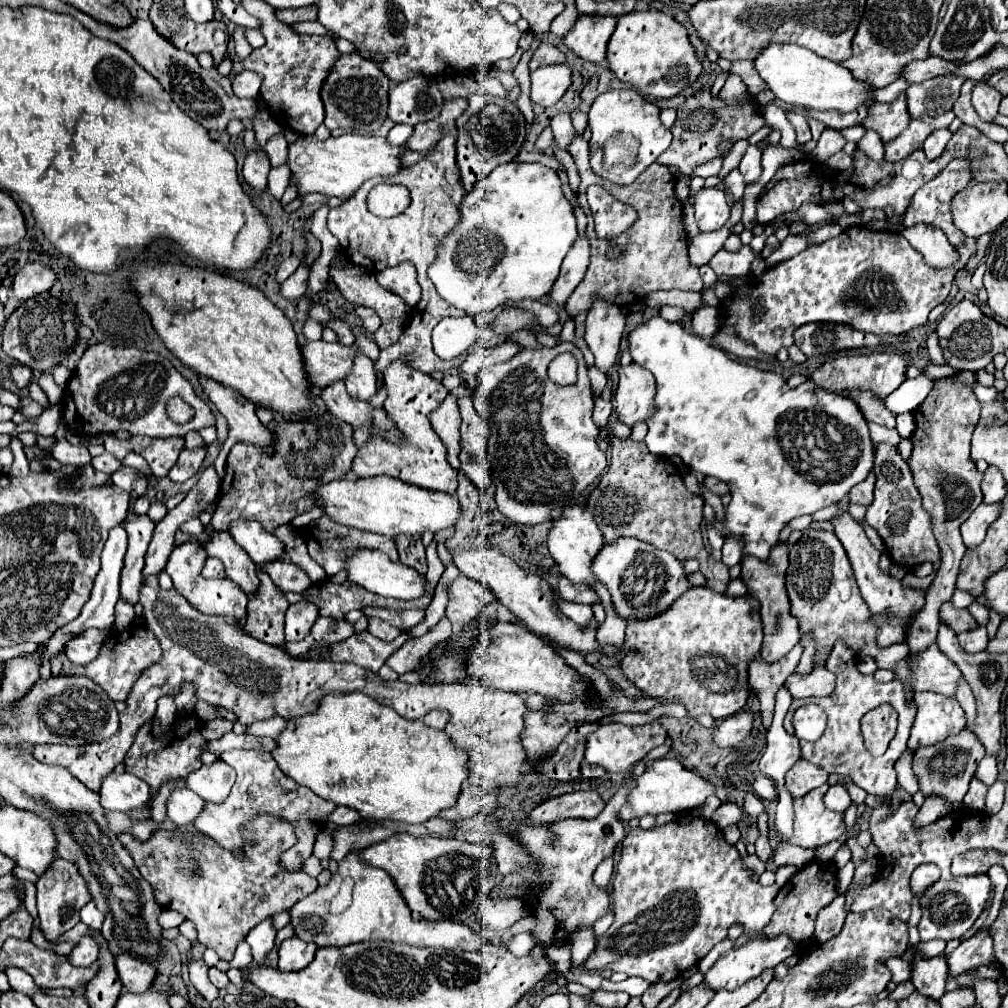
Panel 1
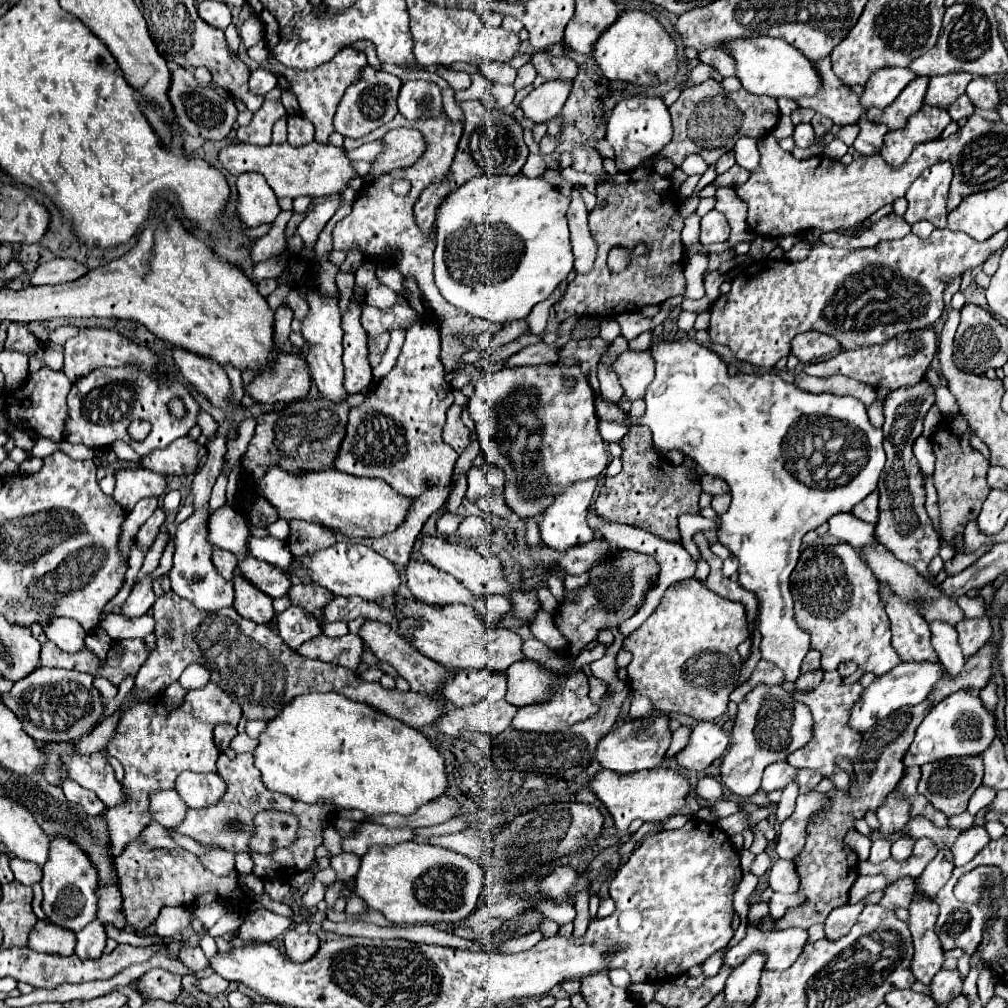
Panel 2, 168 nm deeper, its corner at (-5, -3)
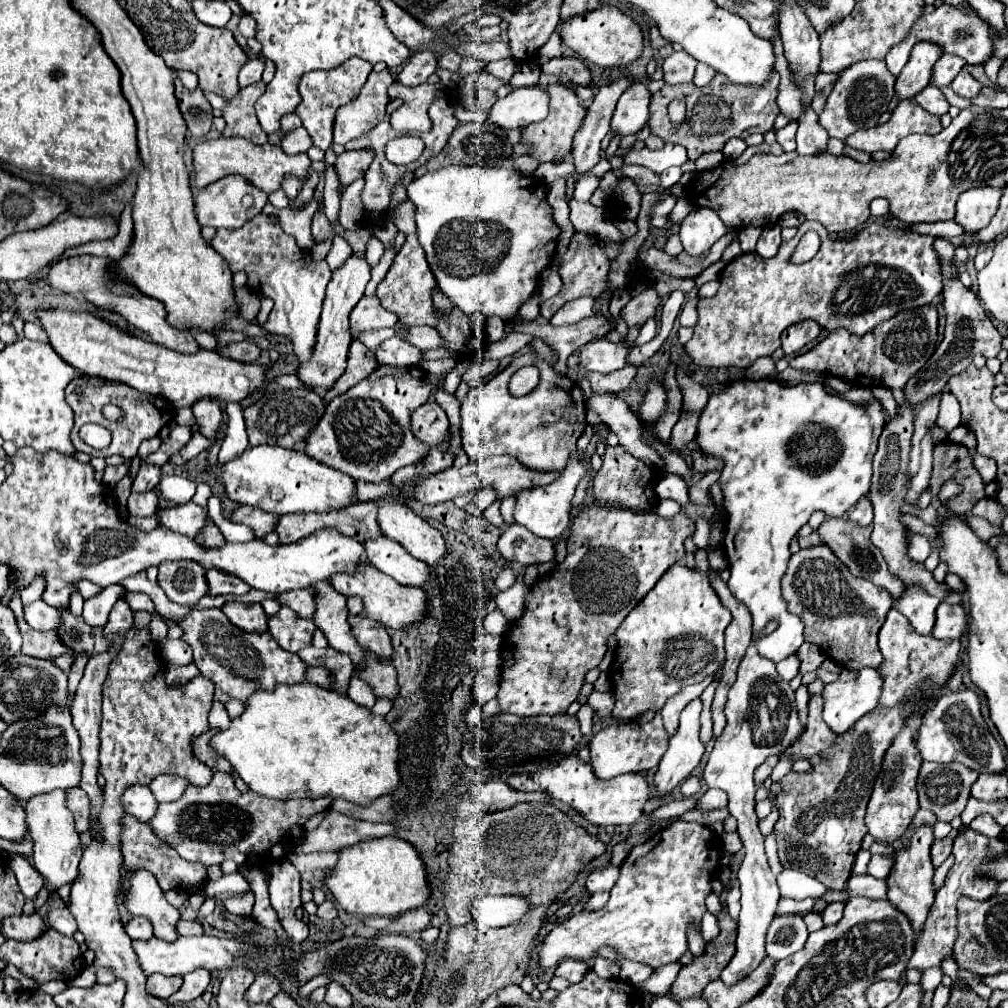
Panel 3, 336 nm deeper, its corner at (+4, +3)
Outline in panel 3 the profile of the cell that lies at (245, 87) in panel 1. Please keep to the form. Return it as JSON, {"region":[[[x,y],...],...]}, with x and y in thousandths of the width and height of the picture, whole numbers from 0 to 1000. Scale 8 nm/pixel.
{"region":[[[255,58],[247,60],[239,71],[237,71],[237,85],[247,85],[247,83],[253,83],[259,79],[259,73],[261,73],[261,62],[257,62]]]}

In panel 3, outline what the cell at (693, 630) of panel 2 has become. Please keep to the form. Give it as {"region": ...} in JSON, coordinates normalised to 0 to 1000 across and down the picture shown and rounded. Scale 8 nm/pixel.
{"region":[[[668,560],[660,571],[656,571],[656,579],[650,583],[624,607],[618,615],[616,623],[612,623],[612,643],[610,643],[610,657],[606,663],[608,683],[606,688],[610,692],[608,710],[612,712],[630,712],[642,704],[656,704],[660,696],[676,687],[684,679],[697,677],[701,671],[707,671],[719,657],[719,643],[717,643],[717,627],[725,617],[725,607],[719,605],[711,589],[707,587],[703,573],[699,567],[686,565],[680,560]]]}

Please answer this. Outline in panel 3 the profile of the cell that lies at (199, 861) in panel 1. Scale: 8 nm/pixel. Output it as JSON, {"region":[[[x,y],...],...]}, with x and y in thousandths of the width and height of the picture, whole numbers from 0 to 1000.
{"region":[[[130,808],[122,810],[122,827],[120,827],[120,841],[122,841],[122,861],[126,861],[128,865],[136,865],[136,863],[148,863],[156,869],[158,879],[162,885],[168,883],[197,883],[199,877],[205,873],[205,865],[203,859],[197,855],[186,855],[180,853],[180,849],[176,847],[176,843],[172,839],[168,839],[164,833],[160,833],[152,821],[146,815],[136,813]]]}

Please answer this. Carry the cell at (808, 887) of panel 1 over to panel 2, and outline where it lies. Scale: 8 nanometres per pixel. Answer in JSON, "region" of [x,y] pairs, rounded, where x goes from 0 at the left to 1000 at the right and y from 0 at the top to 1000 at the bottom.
{"region":[[[978,639],[958,655],[958,661],[954,663],[954,669],[950,669],[950,673],[942,673],[937,667],[935,677],[927,681],[919,696],[913,696],[911,700],[895,700],[893,704],[879,710],[875,716],[869,716],[863,724],[855,728],[855,740],[851,744],[851,752],[847,752],[847,768],[845,768],[847,778],[841,780],[841,786],[831,782],[821,786],[823,804],[819,804],[819,808],[815,808],[812,815],[804,815],[804,823],[800,825],[800,839],[788,851],[790,863],[794,867],[794,885],[800,887],[802,893],[792,901],[782,903],[780,909],[770,915],[772,923],[786,919],[794,919],[802,923],[806,917],[815,917],[827,901],[837,899],[841,895],[841,885],[851,871],[851,847],[837,837],[837,829],[843,823],[847,823],[847,815],[855,813],[859,806],[869,806],[871,800],[875,800],[875,796],[879,794],[879,788],[883,788],[889,782],[891,774],[897,768],[895,752],[903,742],[903,736],[907,734],[907,726],[913,720],[913,716],[919,712],[919,708],[935,692],[950,685],[974,685],[974,681],[978,681],[982,675],[984,659],[986,659],[986,643]]]}

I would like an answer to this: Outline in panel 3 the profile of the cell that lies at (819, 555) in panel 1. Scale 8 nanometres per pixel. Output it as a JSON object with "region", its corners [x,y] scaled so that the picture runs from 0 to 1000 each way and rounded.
{"region":[[[820,540],[799,544],[785,552],[775,587],[783,599],[783,607],[797,615],[799,635],[811,639],[820,653],[830,655],[836,663],[870,663],[876,657],[870,627],[886,601],[886,593],[866,577],[846,573]]]}

